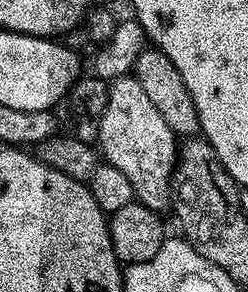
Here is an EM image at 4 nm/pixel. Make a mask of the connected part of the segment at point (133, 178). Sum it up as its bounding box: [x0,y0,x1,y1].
[97,76,179,211]

